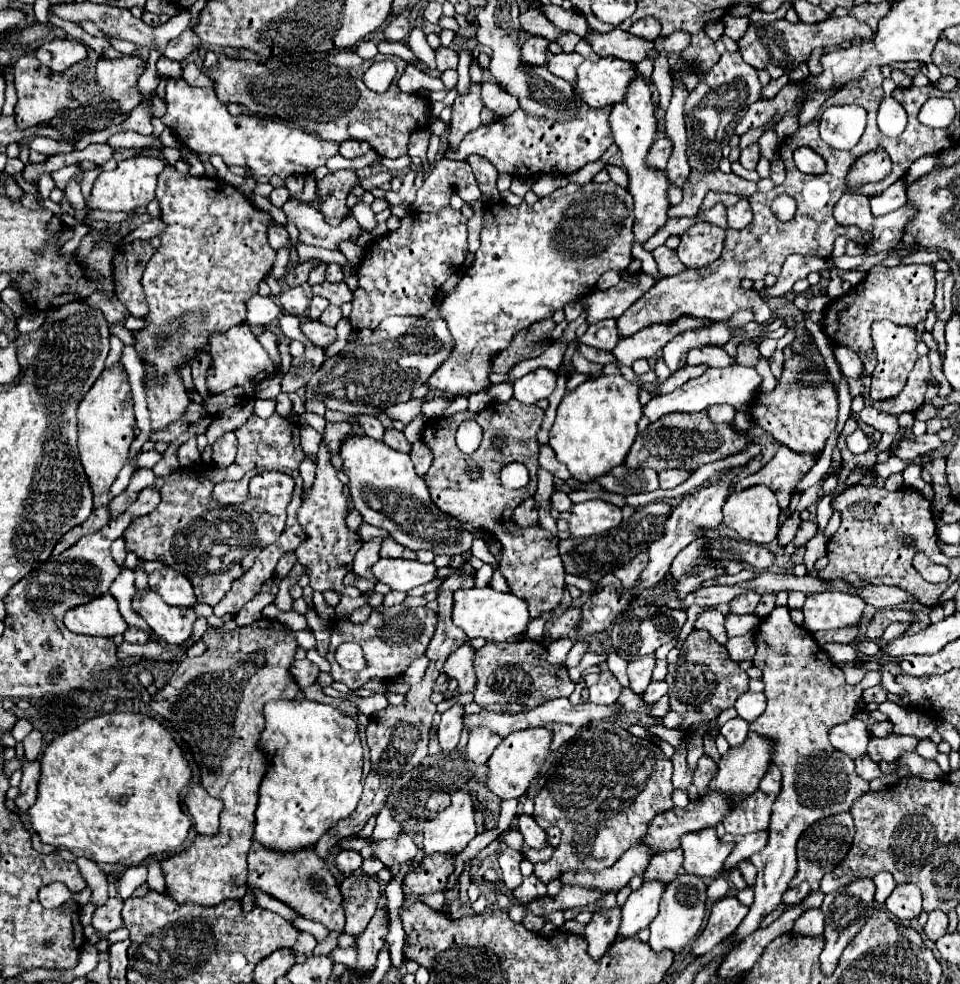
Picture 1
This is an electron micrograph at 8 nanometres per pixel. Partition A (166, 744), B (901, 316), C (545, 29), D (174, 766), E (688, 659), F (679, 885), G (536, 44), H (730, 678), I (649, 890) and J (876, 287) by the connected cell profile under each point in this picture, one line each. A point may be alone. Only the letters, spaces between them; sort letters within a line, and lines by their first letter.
A D
B J
C
E H
F
G
I

